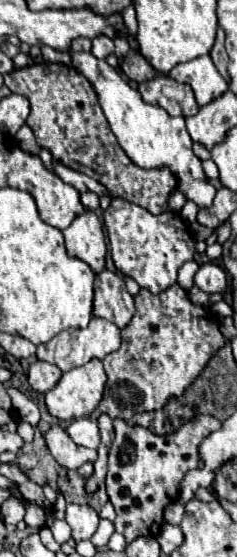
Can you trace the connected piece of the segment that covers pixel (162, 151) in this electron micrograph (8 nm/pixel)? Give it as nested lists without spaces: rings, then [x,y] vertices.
[[[73,53],[73,65],[93,85],[103,113],[111,125],[111,131],[115,133],[127,157],[141,169],[169,167],[171,173],[177,177],[179,191],[187,197],[187,201],[195,201],[199,209],[211,207],[215,187],[211,185],[209,177],[201,167],[201,161],[195,157],[191,149],[193,141],[185,129],[185,117],[171,117],[165,109],[145,103],[135,87],[131,87],[111,65],[93,57],[91,53]]]

